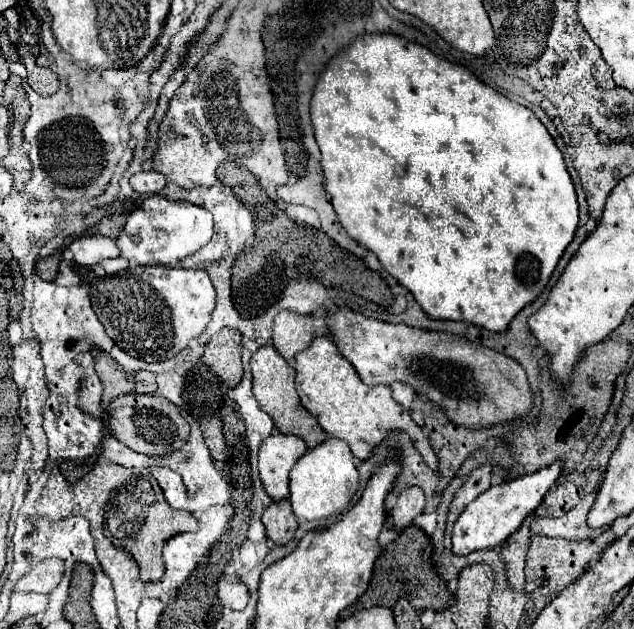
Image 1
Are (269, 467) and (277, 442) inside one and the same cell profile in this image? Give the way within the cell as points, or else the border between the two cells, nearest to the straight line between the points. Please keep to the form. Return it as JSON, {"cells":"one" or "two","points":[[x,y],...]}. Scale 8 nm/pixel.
{"cells":"one","points":[[271,455]]}

